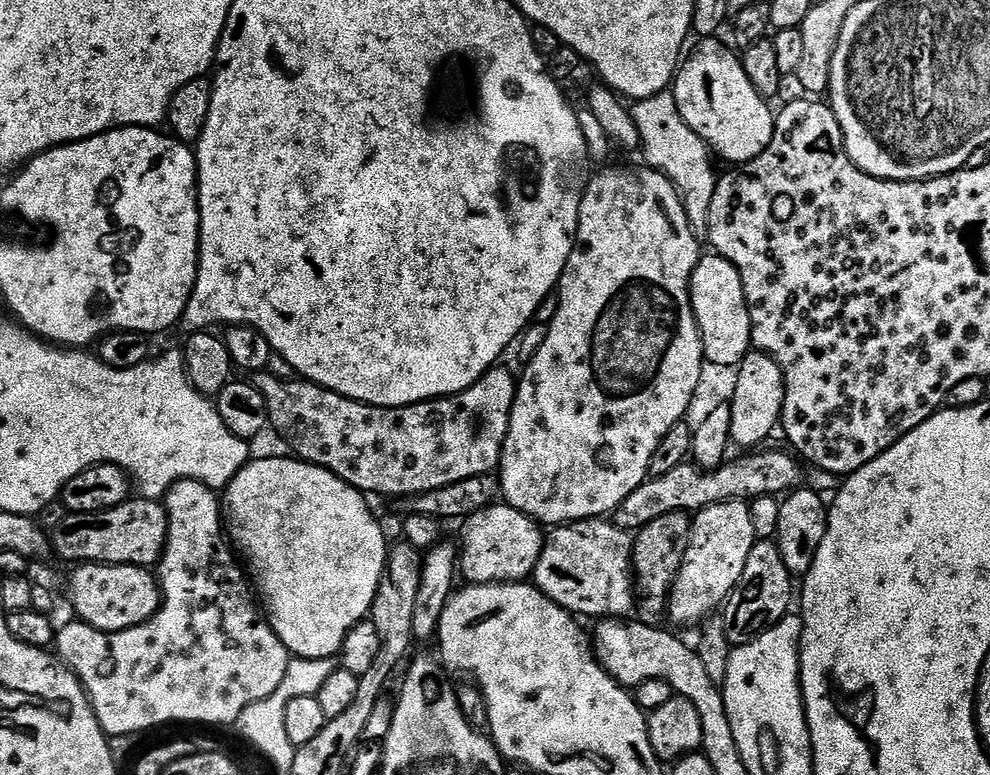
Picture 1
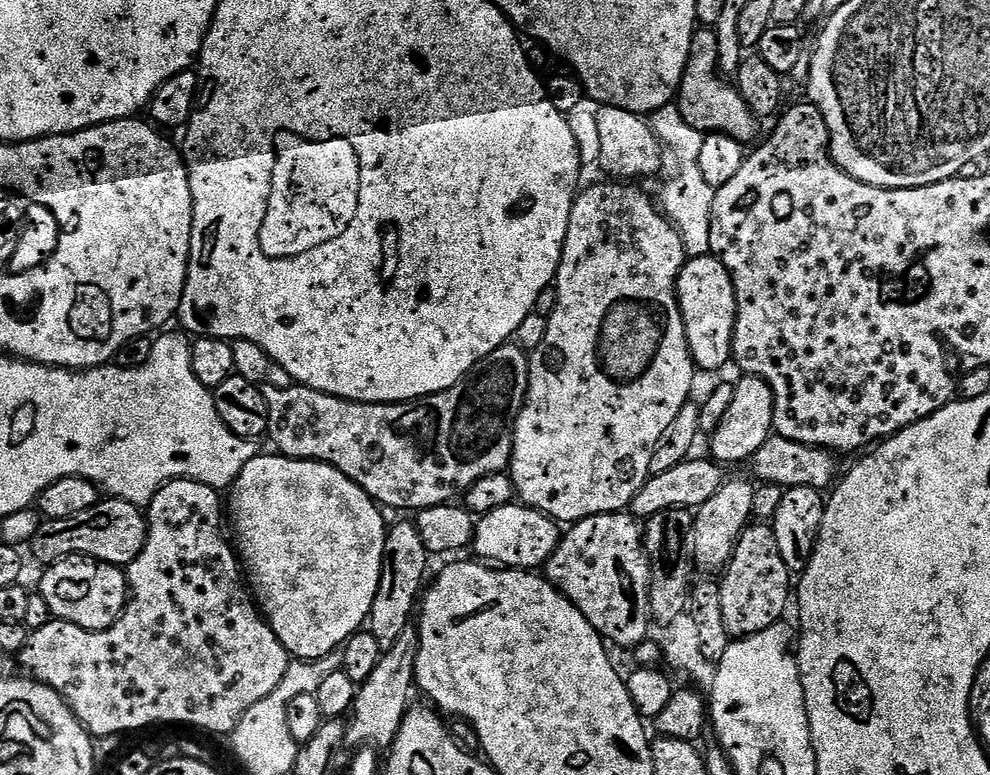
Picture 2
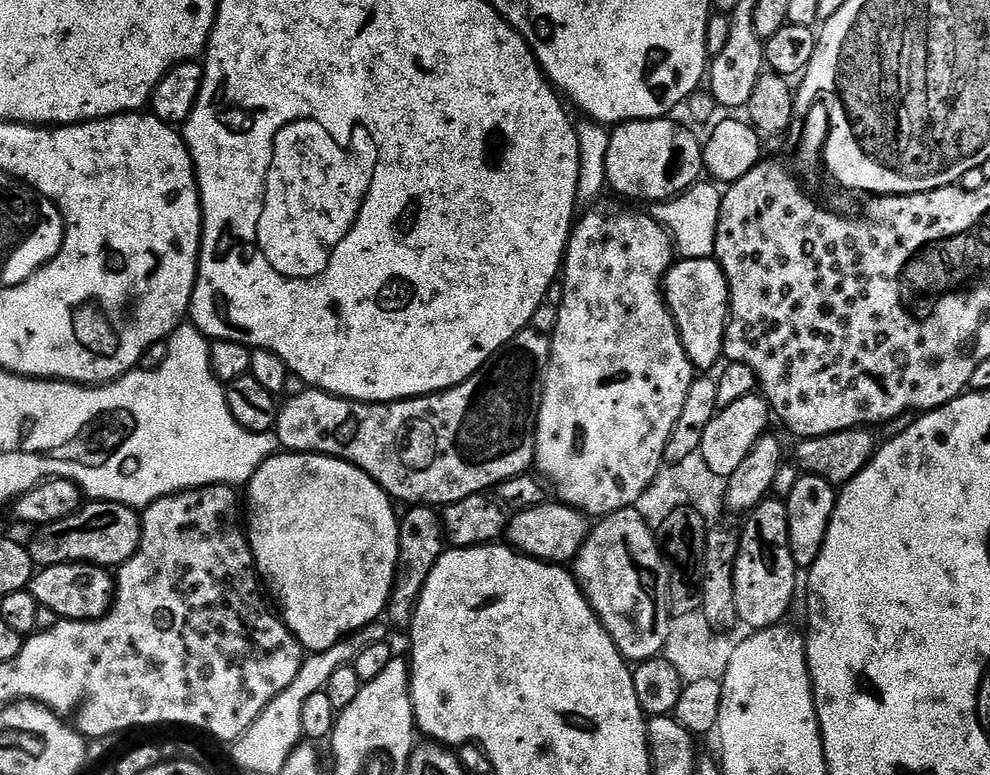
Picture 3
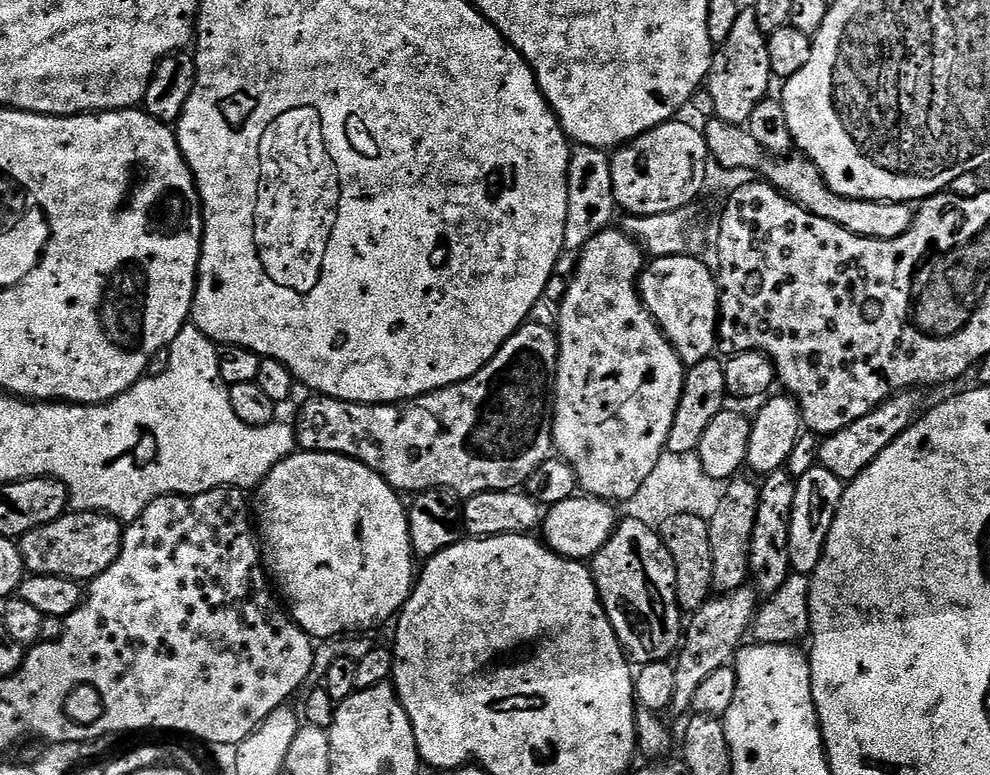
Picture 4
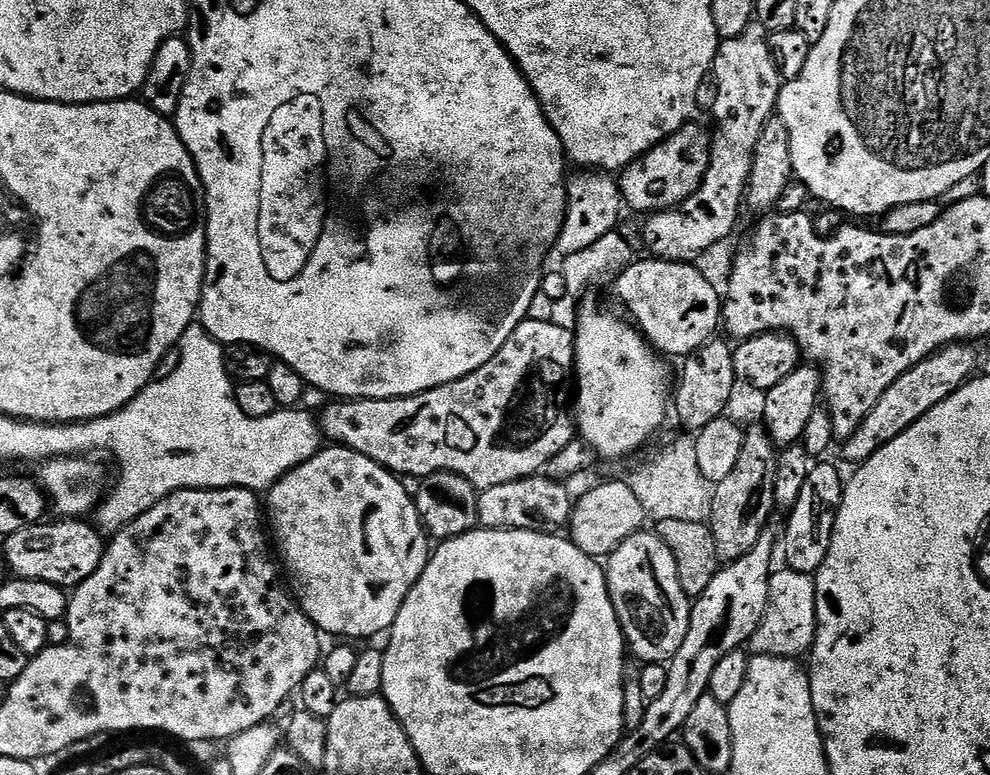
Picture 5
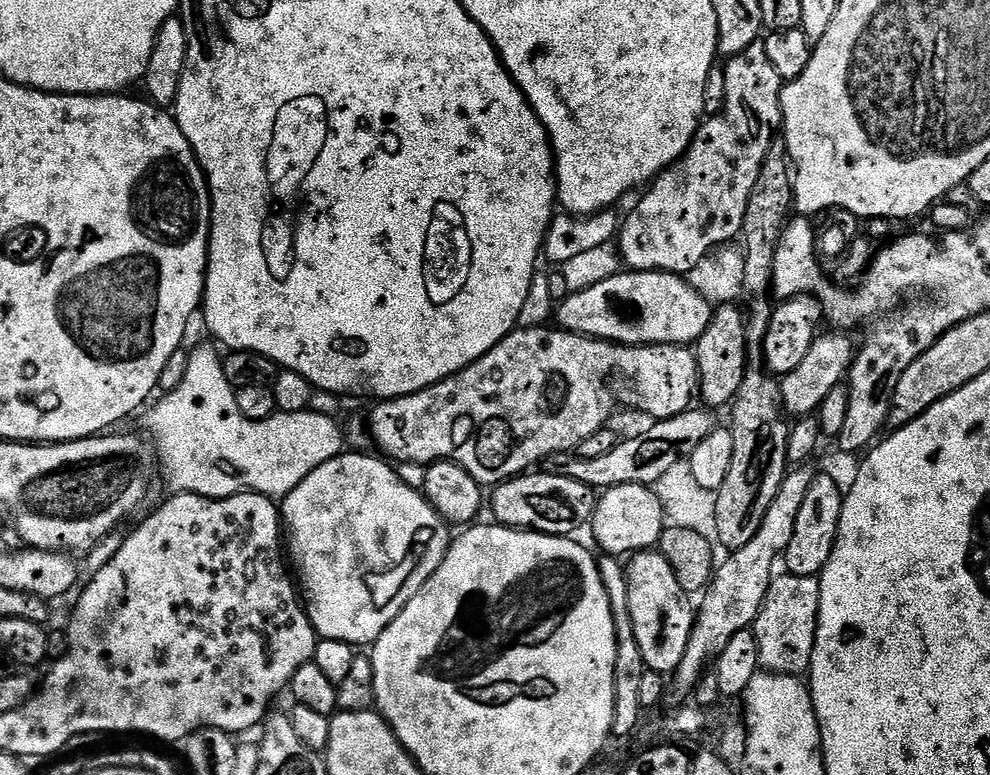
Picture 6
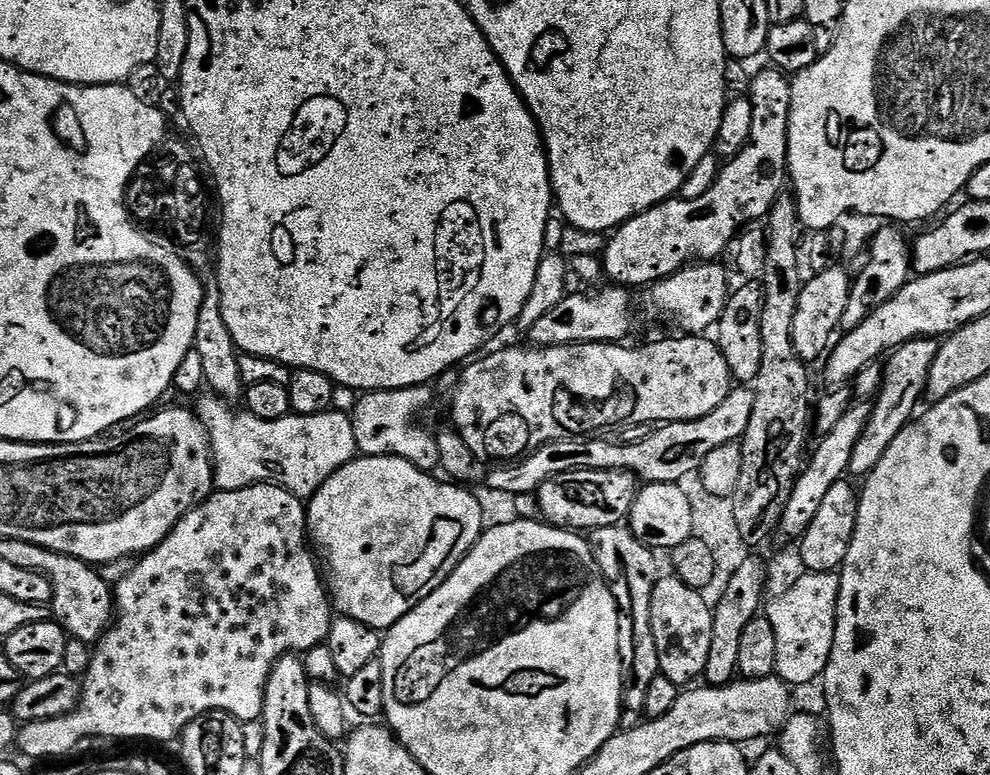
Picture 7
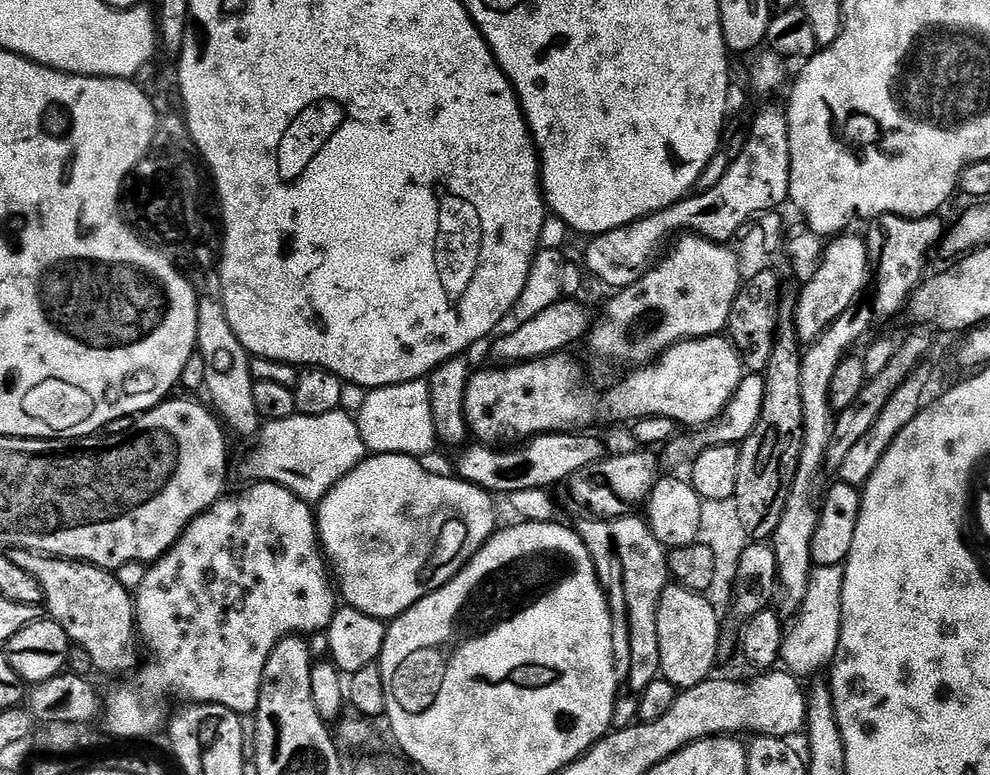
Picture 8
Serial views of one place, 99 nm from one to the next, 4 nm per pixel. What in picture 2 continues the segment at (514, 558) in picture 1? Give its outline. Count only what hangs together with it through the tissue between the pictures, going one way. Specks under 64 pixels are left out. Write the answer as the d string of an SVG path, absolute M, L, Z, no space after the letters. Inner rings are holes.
M513 502L479 517L474 549L481 561L506 568L536 570L547 565L548 559L559 548L561 539L561 525L552 517L523 502Z

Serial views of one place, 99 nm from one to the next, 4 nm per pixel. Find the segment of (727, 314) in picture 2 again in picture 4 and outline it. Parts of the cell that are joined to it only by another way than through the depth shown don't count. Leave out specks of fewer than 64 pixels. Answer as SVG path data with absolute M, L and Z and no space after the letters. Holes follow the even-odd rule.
M695 255L655 257L641 272L638 287L648 312L675 346L685 367L697 365L715 353L719 331L719 281L703 259Z

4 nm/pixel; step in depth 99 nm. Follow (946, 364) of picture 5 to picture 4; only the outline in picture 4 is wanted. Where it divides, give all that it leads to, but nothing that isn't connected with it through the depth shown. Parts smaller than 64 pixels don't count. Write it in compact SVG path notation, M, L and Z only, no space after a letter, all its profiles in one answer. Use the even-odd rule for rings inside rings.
M916 390L898 392L870 414L858 418L858 422L838 430L832 436L823 437L819 441L819 467L830 470L830 474L845 482L858 478L858 474L862 474L866 466L870 466L870 462L874 462L874 458L878 458L878 454L882 454L882 450L886 450L886 446L895 442L917 419L921 411L920 394Z

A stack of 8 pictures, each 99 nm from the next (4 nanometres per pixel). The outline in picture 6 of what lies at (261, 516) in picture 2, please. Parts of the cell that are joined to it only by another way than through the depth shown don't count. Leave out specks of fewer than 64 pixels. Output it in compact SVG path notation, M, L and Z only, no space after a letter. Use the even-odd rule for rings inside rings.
M348 450L339 456L330 458L330 462L322 462L318 470L306 474L306 478L302 478L302 482L298 482L298 486L294 486L294 490L290 490L290 494L283 497L282 500L282 524L286 529L286 548L290 553L291 563L298 573L298 580L302 585L302 592L306 597L312 622L327 639L345 640L346 643L353 646L375 644L382 630L386 630L390 622L394 622L394 618L402 614L406 602L410 602L410 598L414 598L414 594L418 594L418 590L422 590L424 583L436 573L454 539L453 533L448 533L449 521L441 515L436 505L424 495L419 487L408 484L399 471L395 472L391 468L393 465L387 459L376 455L377 457L372 456L369 460L364 460L363 454L364 452L360 450Z

